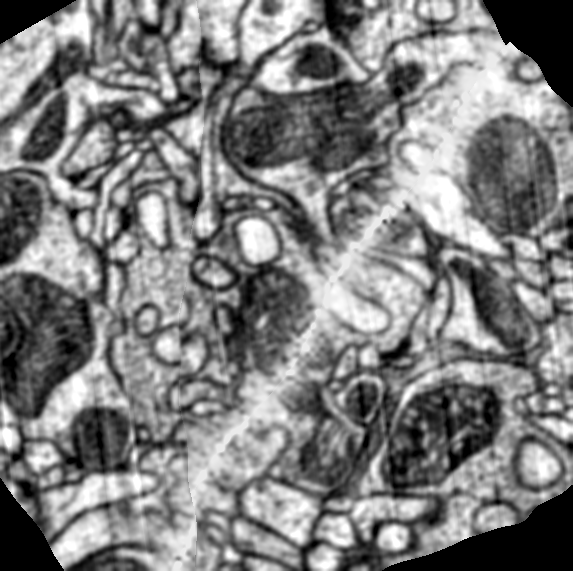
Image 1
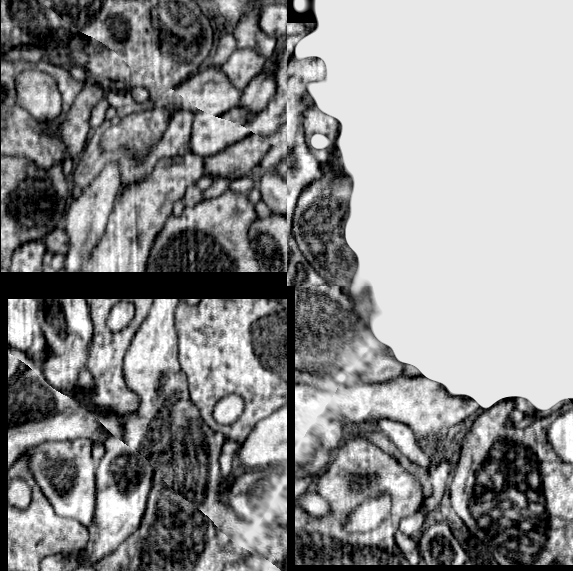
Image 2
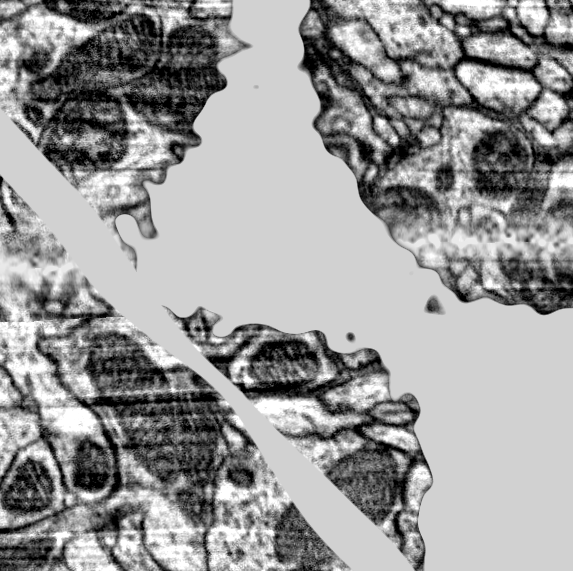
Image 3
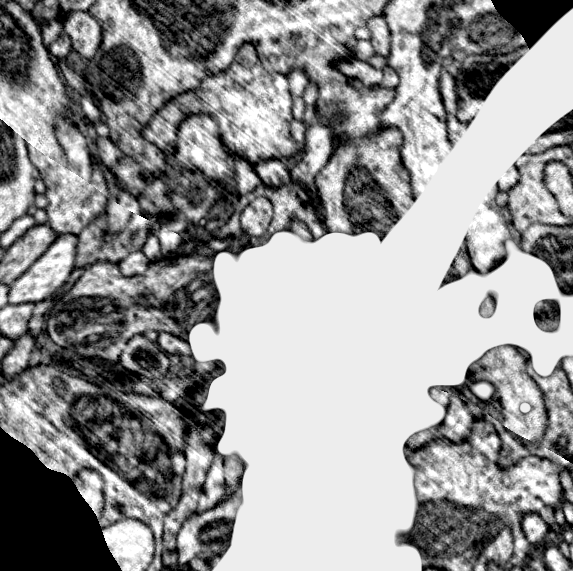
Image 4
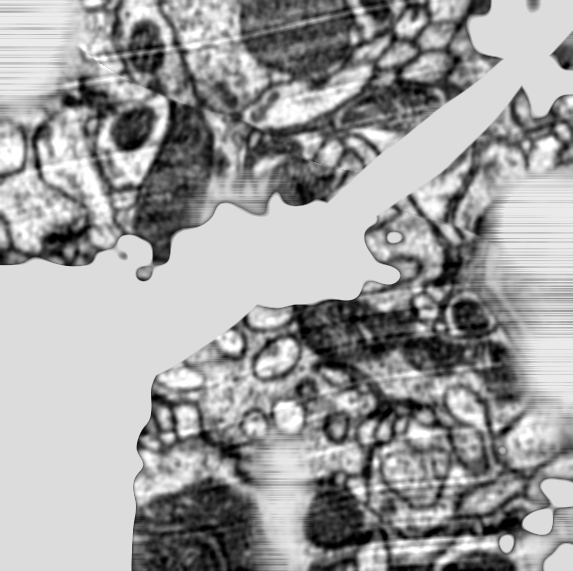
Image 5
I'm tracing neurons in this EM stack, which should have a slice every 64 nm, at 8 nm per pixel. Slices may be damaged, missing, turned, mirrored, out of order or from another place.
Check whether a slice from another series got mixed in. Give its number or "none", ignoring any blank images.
none

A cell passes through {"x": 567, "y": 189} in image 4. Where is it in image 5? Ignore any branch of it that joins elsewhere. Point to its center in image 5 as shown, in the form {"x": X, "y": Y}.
{"x": 6, "y": 149}

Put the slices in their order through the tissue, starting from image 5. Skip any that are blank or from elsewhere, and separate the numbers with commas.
5, 1, 2, 3, 4

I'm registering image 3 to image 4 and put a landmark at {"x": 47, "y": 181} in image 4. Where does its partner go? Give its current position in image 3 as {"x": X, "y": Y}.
{"x": 425, "y": 11}

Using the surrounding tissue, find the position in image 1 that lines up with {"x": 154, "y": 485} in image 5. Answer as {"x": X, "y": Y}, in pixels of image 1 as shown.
{"x": 45, "y": 264}

